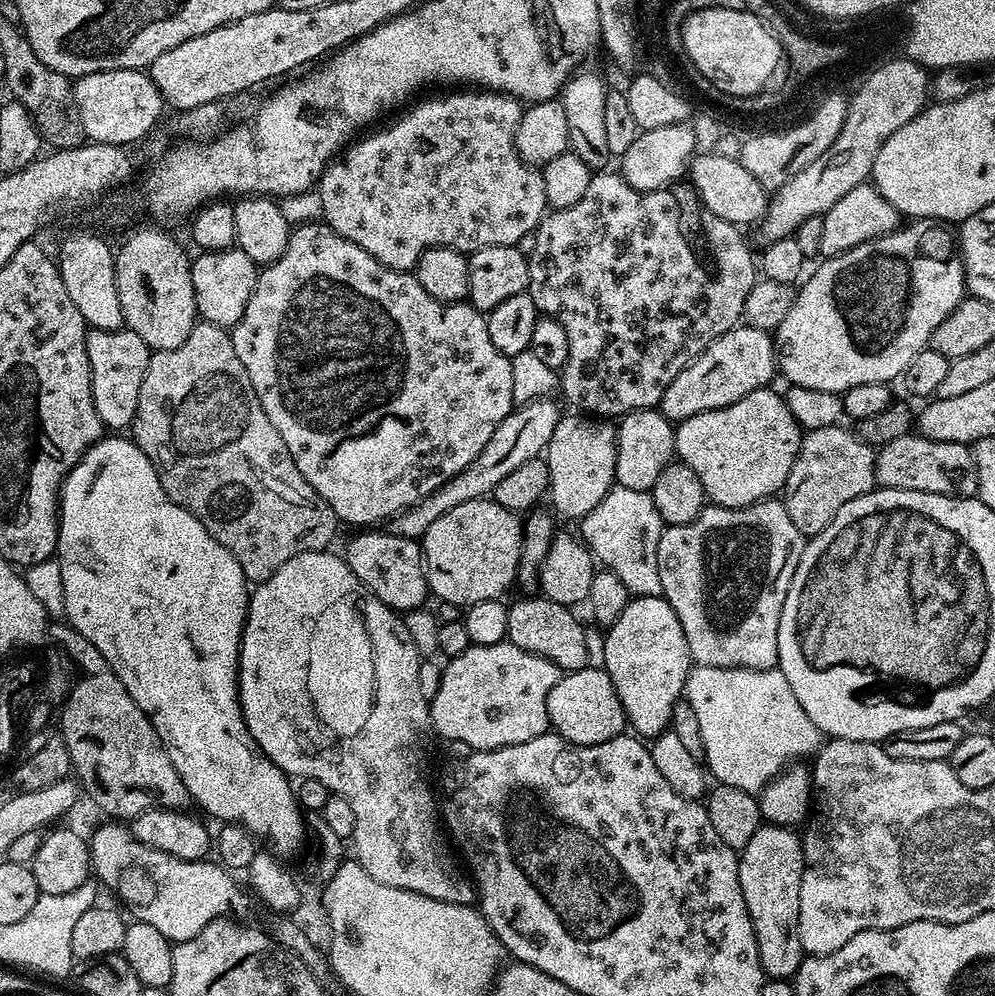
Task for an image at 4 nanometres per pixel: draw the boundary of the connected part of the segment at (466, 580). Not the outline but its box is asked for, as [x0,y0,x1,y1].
[422,498,523,610]

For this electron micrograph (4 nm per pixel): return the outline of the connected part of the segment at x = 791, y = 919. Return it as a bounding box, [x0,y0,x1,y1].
[738,822,806,980]

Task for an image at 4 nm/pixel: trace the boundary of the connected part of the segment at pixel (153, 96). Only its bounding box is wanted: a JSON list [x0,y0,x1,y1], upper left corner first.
[72,68,166,146]

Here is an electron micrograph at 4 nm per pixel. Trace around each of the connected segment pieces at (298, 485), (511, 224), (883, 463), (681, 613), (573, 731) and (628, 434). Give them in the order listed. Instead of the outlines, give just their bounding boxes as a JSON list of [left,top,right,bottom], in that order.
[[130,322,338,585],[318,90,548,272],[874,434,978,496],[658,498,805,670],[546,667,626,746],[615,408,676,493]]

